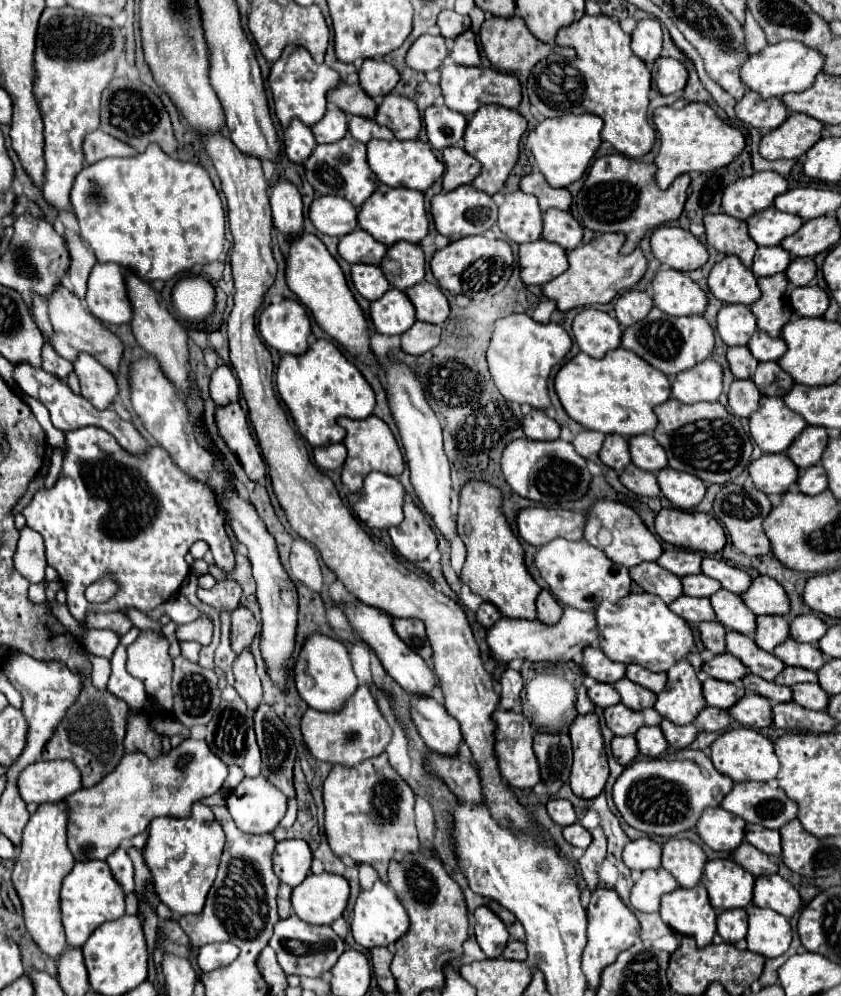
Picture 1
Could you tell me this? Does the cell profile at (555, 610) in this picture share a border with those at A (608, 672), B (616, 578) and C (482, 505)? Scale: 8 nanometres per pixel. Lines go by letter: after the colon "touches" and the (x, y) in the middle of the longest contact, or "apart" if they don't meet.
A: apart
B: touches (555, 598)
C: touches (536, 605)

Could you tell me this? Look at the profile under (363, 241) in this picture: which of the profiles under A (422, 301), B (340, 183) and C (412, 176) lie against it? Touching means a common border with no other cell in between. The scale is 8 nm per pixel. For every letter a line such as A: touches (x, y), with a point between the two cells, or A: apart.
A: apart
B: apart
C: apart

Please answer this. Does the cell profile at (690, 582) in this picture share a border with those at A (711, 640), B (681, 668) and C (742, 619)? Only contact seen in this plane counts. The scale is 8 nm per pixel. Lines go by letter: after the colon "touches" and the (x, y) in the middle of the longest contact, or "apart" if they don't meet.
A: apart
B: apart
C: touches (714, 593)

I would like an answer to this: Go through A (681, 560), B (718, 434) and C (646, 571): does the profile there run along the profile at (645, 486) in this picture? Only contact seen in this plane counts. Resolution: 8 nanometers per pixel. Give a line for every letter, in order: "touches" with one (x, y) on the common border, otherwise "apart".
A: apart
B: apart
C: apart

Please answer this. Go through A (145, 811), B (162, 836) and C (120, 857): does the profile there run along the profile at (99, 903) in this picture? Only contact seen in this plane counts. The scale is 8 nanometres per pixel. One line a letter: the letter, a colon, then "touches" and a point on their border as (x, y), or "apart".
A: touches (90, 859)
B: apart
C: touches (115, 877)

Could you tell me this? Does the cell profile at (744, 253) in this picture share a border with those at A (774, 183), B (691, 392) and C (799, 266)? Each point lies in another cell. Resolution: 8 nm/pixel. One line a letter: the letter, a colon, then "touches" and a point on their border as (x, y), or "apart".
A: touches (733, 216)
B: apart
C: apart

